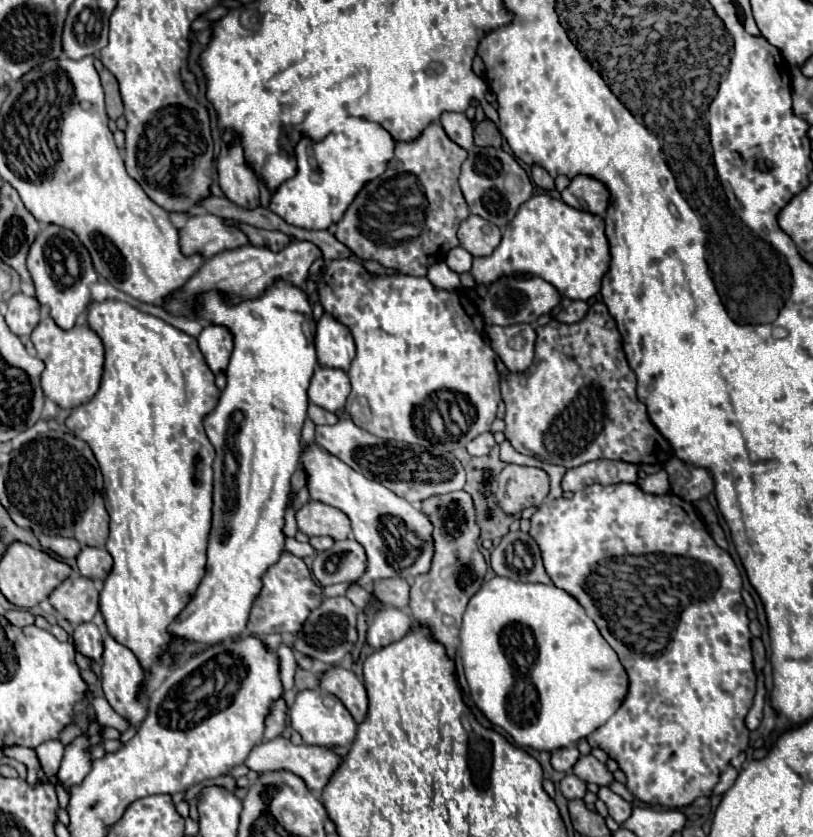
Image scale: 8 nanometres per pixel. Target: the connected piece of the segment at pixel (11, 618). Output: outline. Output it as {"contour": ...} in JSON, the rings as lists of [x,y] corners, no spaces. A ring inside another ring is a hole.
{"contour":[[[15,609],[15,611],[7,611],[5,613],[5,619],[15,625],[15,627],[25,627],[25,625],[33,625],[35,617],[29,613],[29,611],[21,611],[21,609]]]}

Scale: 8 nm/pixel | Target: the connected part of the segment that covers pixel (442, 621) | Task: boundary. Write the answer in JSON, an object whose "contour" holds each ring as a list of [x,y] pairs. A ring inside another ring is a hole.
{"contour":[[[447,493],[443,497],[431,497],[421,503],[421,511],[433,523],[435,537],[435,557],[431,565],[431,573],[423,577],[415,577],[411,585],[411,617],[417,625],[429,629],[431,639],[445,647],[445,653],[453,659],[459,645],[459,627],[461,617],[469,599],[479,591],[485,575],[485,559],[477,551],[479,527],[475,523],[473,499],[465,493]]]}

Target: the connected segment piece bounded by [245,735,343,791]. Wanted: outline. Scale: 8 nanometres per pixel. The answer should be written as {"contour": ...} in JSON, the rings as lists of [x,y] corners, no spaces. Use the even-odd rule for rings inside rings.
{"contour":[[[275,737],[273,741],[269,743],[261,743],[257,745],[245,765],[253,771],[259,771],[259,773],[267,773],[267,771],[291,771],[295,773],[297,777],[301,777],[307,785],[307,789],[311,791],[321,791],[323,785],[327,785],[327,781],[333,777],[335,769],[339,769],[339,765],[343,763],[343,757],[337,755],[335,751],[331,751],[329,747],[317,747],[317,745],[307,745],[307,743],[301,743],[301,745],[293,745],[289,739],[285,737]]]}

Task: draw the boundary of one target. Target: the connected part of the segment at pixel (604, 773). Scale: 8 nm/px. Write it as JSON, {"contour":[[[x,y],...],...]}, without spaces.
{"contour":[[[585,755],[575,763],[573,773],[583,779],[585,783],[597,783],[597,785],[611,785],[613,783],[613,773],[607,769],[605,763],[597,761],[593,755]]]}

